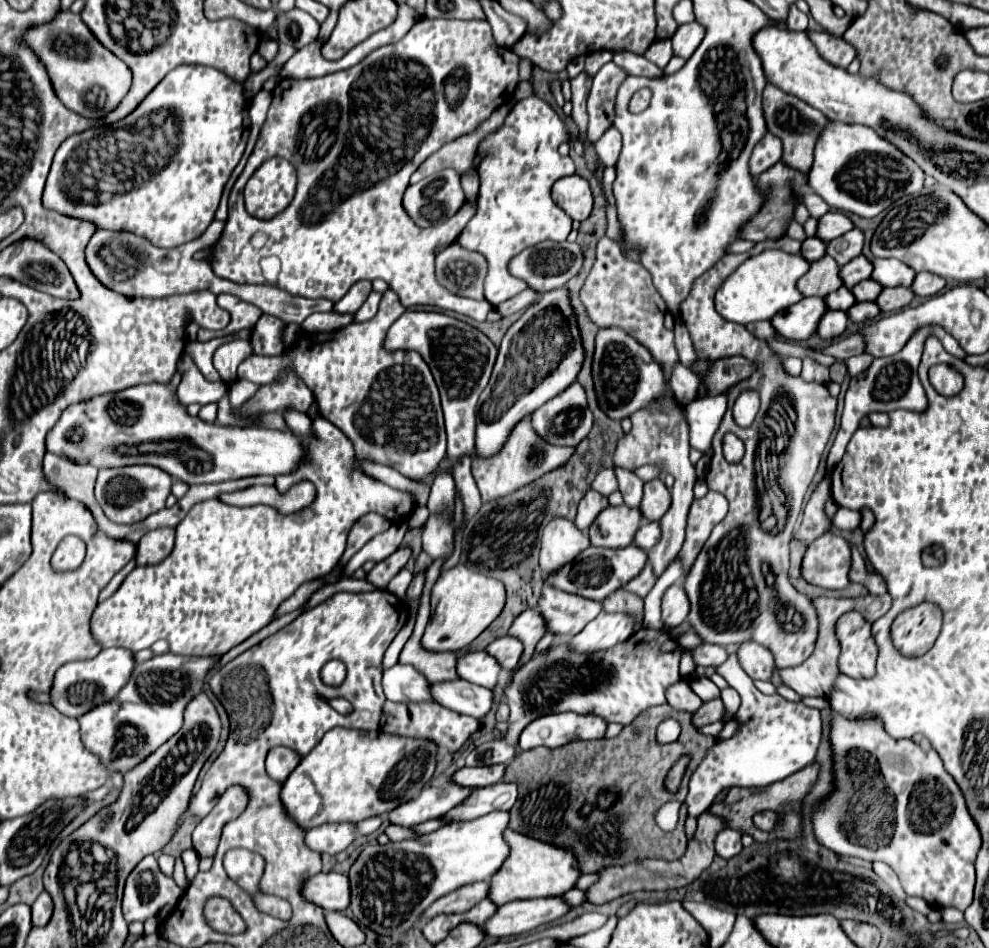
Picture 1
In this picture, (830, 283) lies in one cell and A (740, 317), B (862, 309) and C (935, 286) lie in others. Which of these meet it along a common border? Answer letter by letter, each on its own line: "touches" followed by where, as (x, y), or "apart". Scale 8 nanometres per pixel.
A: touches (798, 279)
B: apart
C: apart

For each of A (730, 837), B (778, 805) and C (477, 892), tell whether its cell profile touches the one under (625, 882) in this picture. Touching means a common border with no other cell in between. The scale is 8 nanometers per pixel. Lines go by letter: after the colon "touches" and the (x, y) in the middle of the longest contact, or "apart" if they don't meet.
A: touches (714, 840)
B: touches (718, 816)
C: apart

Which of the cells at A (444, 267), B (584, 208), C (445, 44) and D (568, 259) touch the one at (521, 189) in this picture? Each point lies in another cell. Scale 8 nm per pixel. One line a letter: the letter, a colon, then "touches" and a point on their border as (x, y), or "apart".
A: touches (482, 256)
B: touches (554, 201)
C: touches (467, 222)
D: touches (523, 250)

